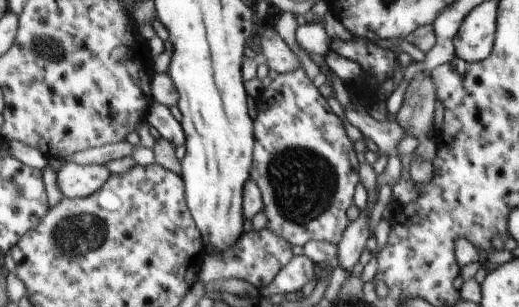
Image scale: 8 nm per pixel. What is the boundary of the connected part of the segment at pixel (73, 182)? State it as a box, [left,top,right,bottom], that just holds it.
[59,162,113,198]

